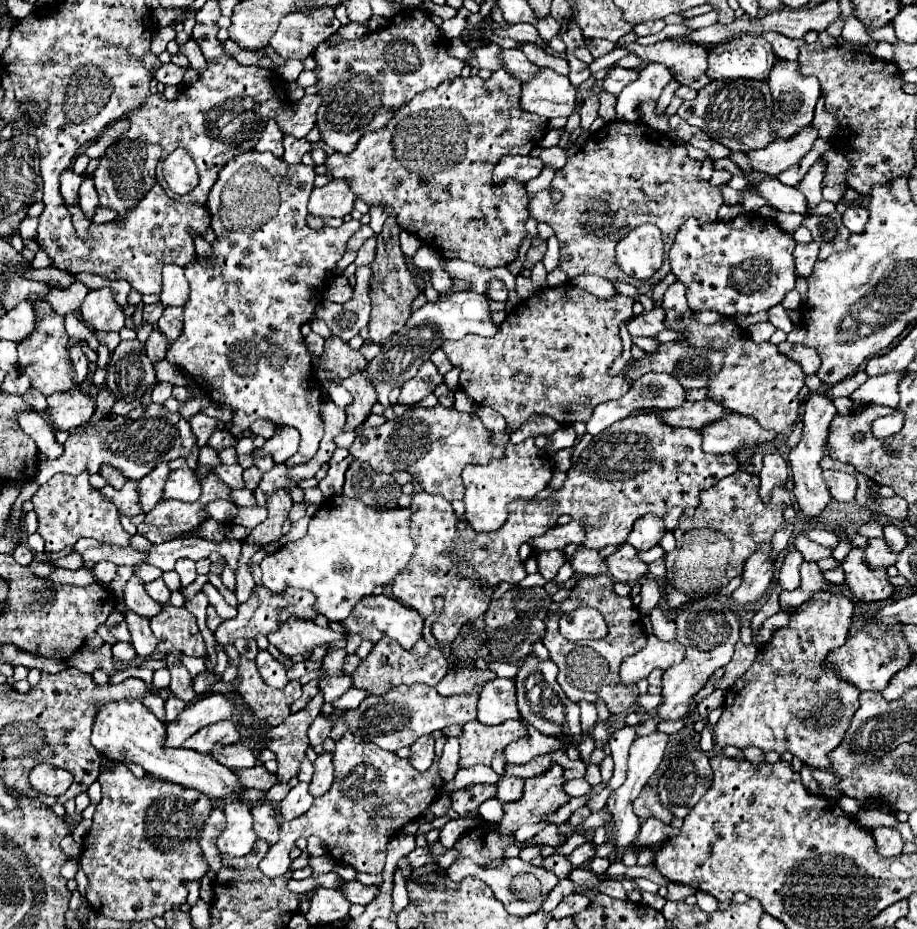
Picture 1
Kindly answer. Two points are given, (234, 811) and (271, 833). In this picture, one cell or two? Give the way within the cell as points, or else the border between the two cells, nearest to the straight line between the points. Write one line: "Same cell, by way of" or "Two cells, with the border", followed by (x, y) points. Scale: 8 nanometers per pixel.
Two cells, with the border (252, 804), (250, 813), (253, 819), (253, 828), (255, 829), (258, 838)

